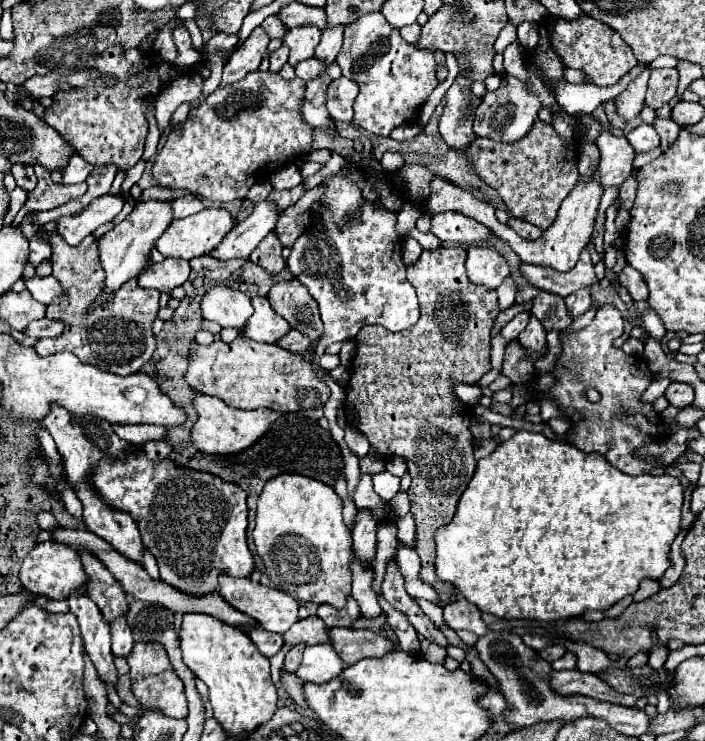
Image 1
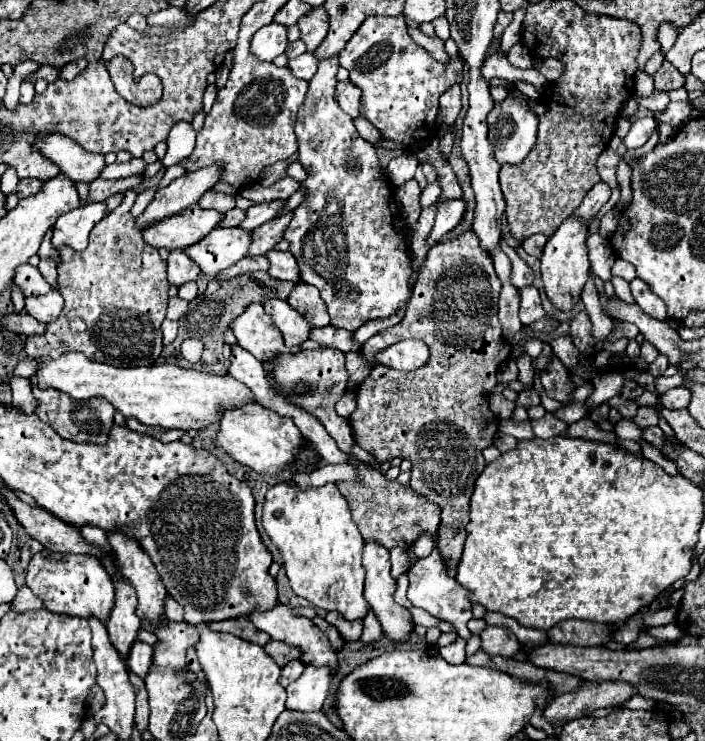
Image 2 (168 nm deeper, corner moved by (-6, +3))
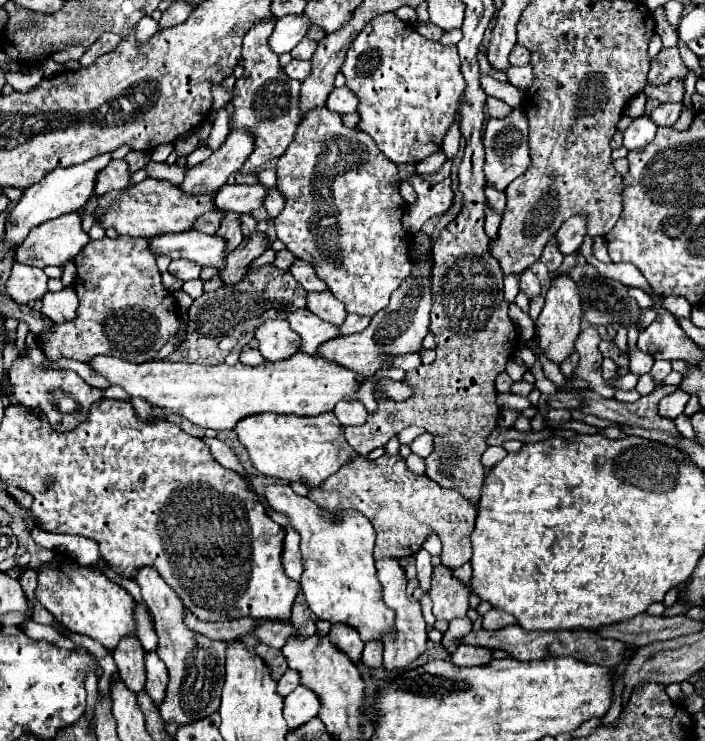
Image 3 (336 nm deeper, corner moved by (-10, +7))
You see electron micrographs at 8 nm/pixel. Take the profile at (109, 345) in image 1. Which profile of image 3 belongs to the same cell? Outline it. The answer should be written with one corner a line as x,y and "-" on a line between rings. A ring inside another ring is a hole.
129,236
89,240
89,244
75,256
73,262
77,266
77,276
73,280
73,288
79,296
77,318
65,324
53,324
51,328
39,334
37,344
45,352
45,356
49,360
73,358
79,362
89,362
89,358
97,354
117,356
135,364
153,360
165,346
169,336
177,332
179,308
175,296
161,282
161,272
155,264
155,252
151,250
149,242
145,238

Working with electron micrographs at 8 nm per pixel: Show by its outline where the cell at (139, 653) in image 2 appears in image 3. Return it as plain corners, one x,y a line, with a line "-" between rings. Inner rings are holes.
157,652
145,654
145,668
147,668
145,690
147,690
147,694
151,694
151,698
159,706
163,696
165,696
165,688
167,688
167,668
161,662
161,658
157,656

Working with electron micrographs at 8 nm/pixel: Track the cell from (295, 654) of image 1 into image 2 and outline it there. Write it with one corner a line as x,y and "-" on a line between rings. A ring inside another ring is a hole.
293,660
293,662
289,662
283,670
281,670
281,678
279,678
279,684
281,686
289,686
293,680
297,680
299,676
301,676
301,672
303,672
303,664
299,662
299,660

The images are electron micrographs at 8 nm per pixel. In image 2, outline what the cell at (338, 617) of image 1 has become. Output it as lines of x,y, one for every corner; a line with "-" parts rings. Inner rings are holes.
329,612
329,614
325,616
325,620
339,630
339,634
341,634
341,638
343,638
345,642
355,642
355,640
359,640
361,630
363,630
363,622
349,622
349,620
345,620
341,614
335,614
335,612

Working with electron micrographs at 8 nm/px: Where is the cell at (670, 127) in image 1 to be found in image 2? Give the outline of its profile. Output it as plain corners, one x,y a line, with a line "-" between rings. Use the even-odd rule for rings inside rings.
655,90
649,98
637,96
637,102
639,102
641,106
645,106
645,108
651,108
655,114
659,114
663,108
667,108
667,104
669,104
669,94

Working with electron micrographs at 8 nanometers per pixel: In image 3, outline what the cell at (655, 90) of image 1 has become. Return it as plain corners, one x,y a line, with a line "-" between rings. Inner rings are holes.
663,48
651,62
649,84
667,84
669,80
685,80
687,66
679,56
679,48

